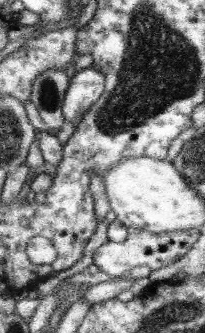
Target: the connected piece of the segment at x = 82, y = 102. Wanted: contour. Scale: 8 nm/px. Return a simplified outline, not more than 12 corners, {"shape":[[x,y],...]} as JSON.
{"shape":[[95,67],[70,79],[63,118],[76,124],[104,92]]}

